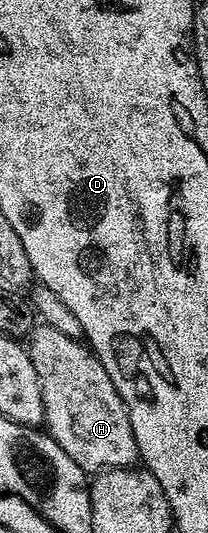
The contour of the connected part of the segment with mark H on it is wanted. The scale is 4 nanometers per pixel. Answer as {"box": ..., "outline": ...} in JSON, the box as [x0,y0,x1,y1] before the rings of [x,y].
{"box":[28,323,139,474],"outline":[[[39,323],[28,336],[28,351],[44,398],[45,431],[88,474],[107,468],[128,468],[139,459],[128,410],[108,378],[108,370],[81,339],[68,337],[46,323]]]}

